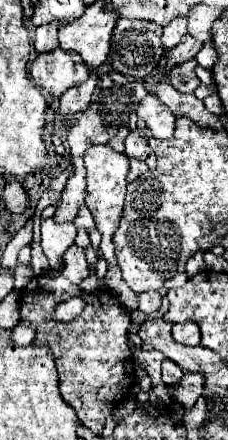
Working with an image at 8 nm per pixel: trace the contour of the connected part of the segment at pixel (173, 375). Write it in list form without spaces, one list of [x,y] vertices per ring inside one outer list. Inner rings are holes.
[[[168,358],[162,362],[162,380],[164,380],[166,386],[178,382],[182,376],[184,376],[184,370],[182,370],[178,364],[174,364],[174,362],[168,360]]]

